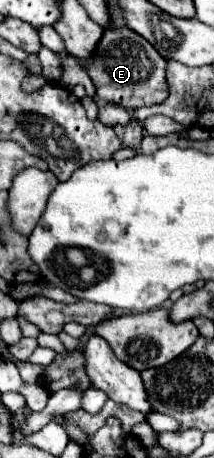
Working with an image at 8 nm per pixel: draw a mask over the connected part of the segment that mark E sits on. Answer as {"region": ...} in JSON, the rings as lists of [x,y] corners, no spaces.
{"region":[[[129,27],[105,29],[91,59],[83,61],[85,71],[97,87],[97,95],[107,103],[125,107],[127,111],[143,105],[163,103],[167,99],[165,65],[167,61],[157,53],[157,49]]]}

